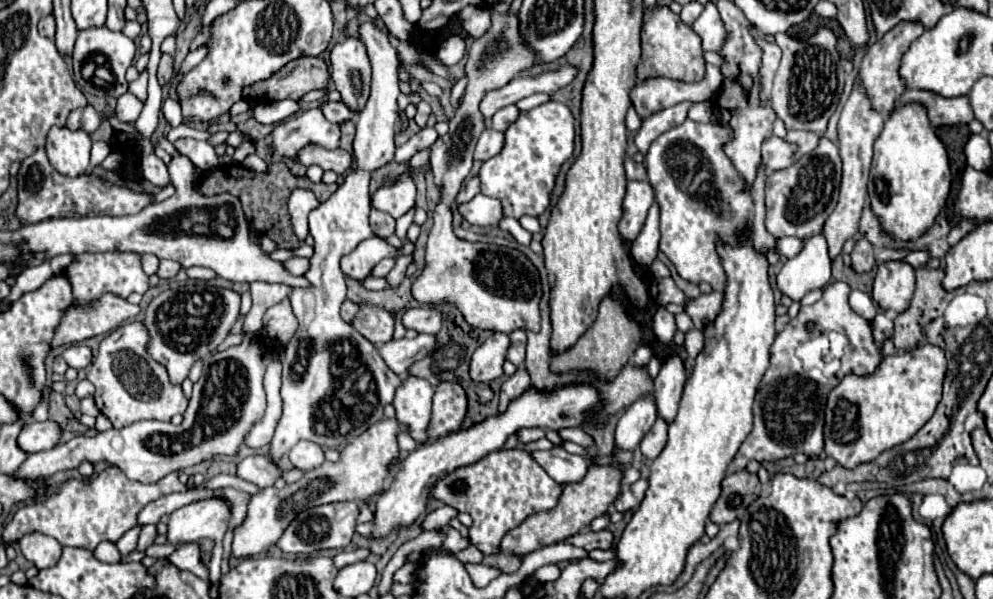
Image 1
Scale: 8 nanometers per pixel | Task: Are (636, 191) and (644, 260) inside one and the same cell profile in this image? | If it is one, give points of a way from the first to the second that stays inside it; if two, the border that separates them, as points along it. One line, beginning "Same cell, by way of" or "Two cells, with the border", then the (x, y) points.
Two cells, with the border (632, 243), (641, 233), (655, 199)

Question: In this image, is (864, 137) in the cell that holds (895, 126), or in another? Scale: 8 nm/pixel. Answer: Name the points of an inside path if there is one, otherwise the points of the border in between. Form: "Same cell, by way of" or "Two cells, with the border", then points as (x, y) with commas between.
Two cells, with the border (869, 204), (868, 179), (872, 159), (874, 156), (874, 145), (877, 141), (877, 138), (879, 138), (881, 132), (883, 131), (886, 122), (886, 117)

